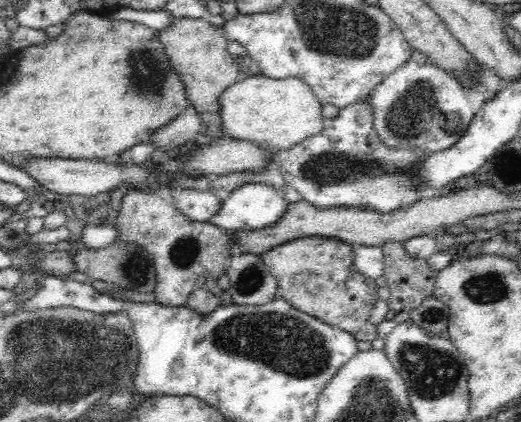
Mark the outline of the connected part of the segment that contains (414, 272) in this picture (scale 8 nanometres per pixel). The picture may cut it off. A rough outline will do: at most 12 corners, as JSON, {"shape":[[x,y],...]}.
{"shape":[[404,243],[382,247],[388,306],[411,312],[434,296],[438,271],[407,255]]}

